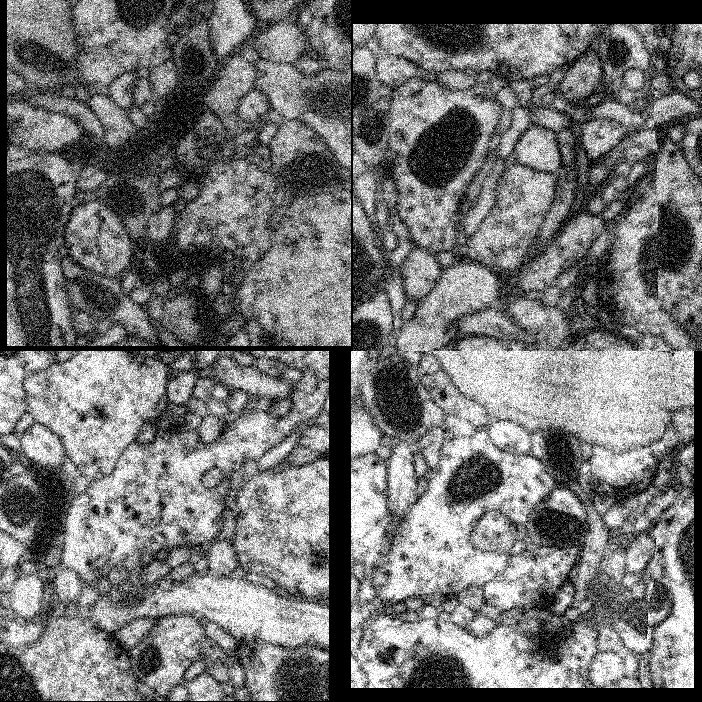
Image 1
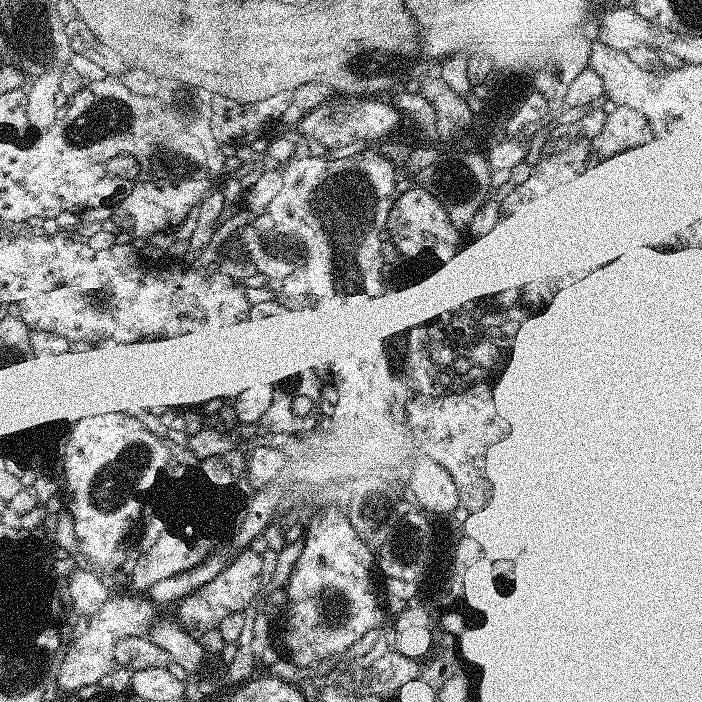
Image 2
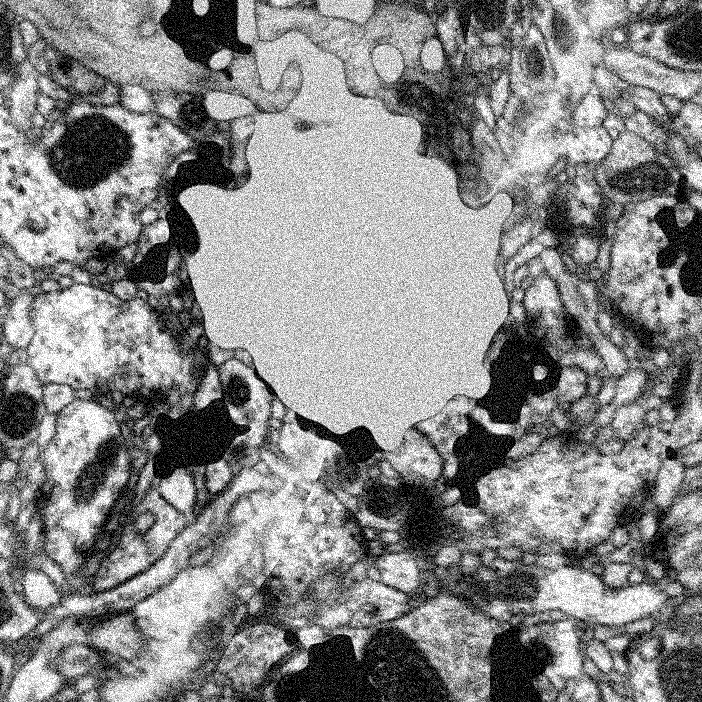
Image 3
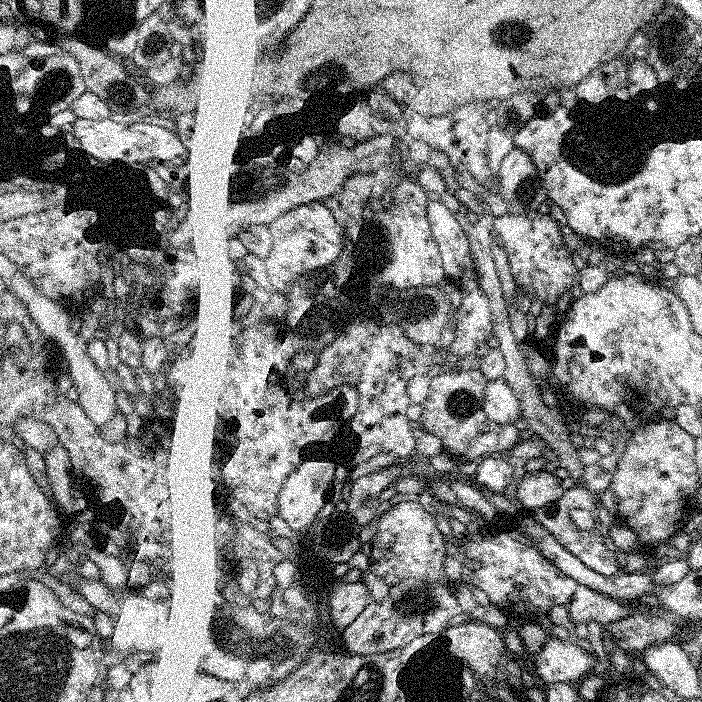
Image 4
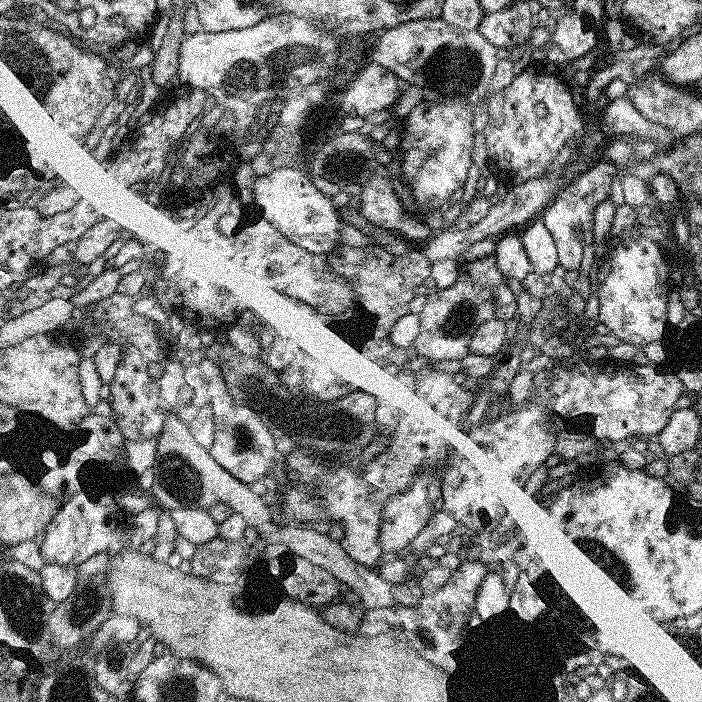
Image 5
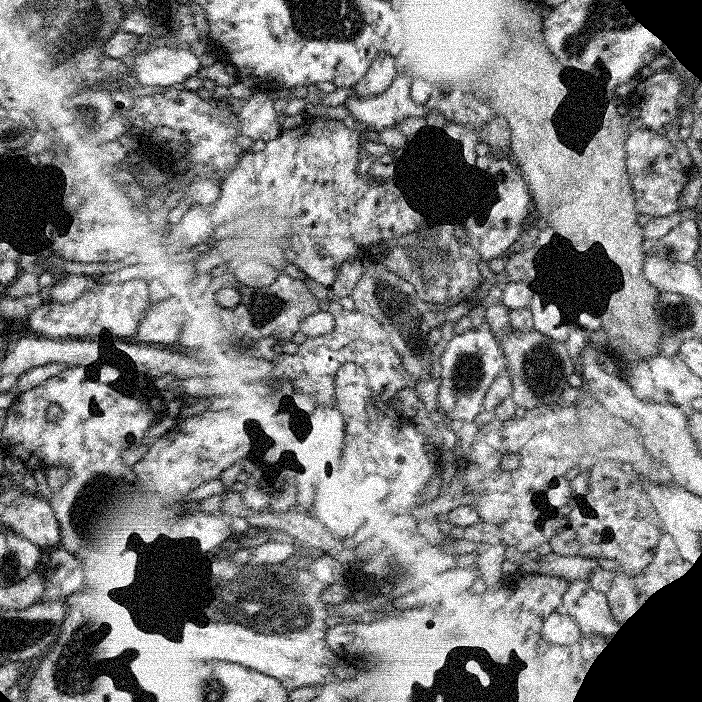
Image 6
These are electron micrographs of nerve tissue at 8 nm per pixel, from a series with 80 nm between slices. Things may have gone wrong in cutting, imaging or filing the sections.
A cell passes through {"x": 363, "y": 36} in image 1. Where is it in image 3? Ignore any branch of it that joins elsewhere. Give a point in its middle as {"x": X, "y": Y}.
{"x": 19, "y": 329}

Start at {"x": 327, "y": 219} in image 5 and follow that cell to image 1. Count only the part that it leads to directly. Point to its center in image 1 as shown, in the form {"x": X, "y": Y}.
{"x": 38, "y": 444}

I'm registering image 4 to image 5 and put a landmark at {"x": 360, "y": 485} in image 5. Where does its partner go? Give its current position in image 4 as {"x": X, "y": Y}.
{"x": 409, "y": 261}

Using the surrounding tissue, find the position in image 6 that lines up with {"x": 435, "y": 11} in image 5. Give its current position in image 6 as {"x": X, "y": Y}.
{"x": 88, "y": 591}

